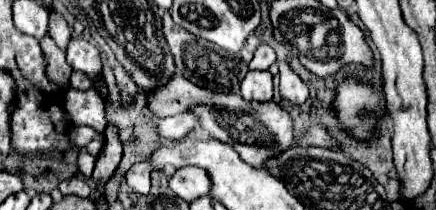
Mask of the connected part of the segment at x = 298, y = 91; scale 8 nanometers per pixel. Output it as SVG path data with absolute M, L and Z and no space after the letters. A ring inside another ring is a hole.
M280 61L280 95L284 101L290 101L294 105L300 105L308 97L306 83L290 69L288 63Z

